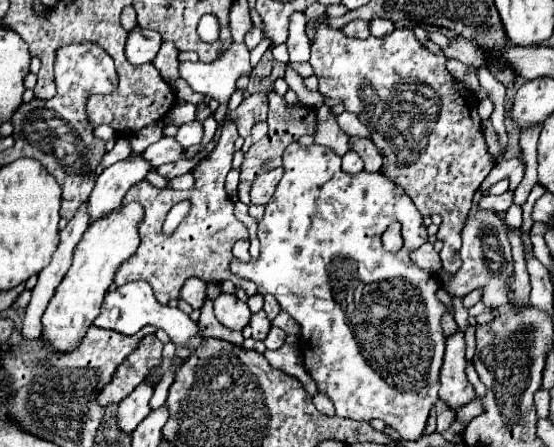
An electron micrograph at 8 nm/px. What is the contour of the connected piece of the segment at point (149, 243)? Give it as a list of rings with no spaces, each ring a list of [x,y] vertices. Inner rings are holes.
[[[227,119],[223,125],[221,139],[217,147],[207,155],[205,161],[197,165],[193,171],[195,175],[195,189],[192,190],[163,190],[153,187],[149,181],[141,181],[133,185],[123,203],[129,201],[139,201],[145,209],[145,219],[139,225],[139,235],[141,235],[141,245],[137,253],[127,259],[115,273],[115,283],[131,283],[131,281],[147,281],[153,287],[153,293],[159,303],[167,305],[171,299],[179,297],[181,283],[187,277],[201,277],[203,281],[225,281],[231,279],[237,287],[245,289],[247,295],[255,295],[255,283],[249,279],[239,279],[229,271],[229,263],[233,259],[233,245],[239,239],[249,239],[247,227],[235,217],[233,213],[233,201],[229,201],[229,195],[225,193],[225,177],[231,169],[231,159],[233,159],[233,143],[239,137],[235,121]],[[191,201],[191,211],[187,219],[179,225],[179,229],[171,235],[165,237],[161,231],[161,225],[165,221],[165,215],[177,203]]]

